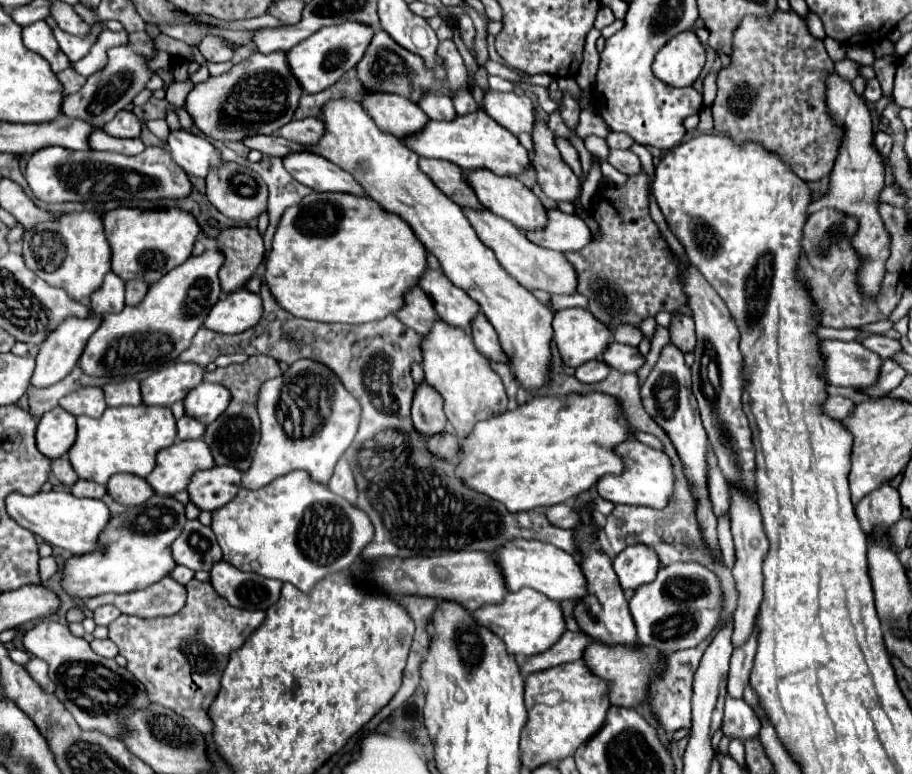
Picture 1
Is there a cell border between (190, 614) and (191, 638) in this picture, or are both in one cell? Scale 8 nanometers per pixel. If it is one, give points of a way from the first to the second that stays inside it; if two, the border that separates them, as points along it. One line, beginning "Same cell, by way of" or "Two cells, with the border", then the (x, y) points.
Same cell, by way of (188, 626)

